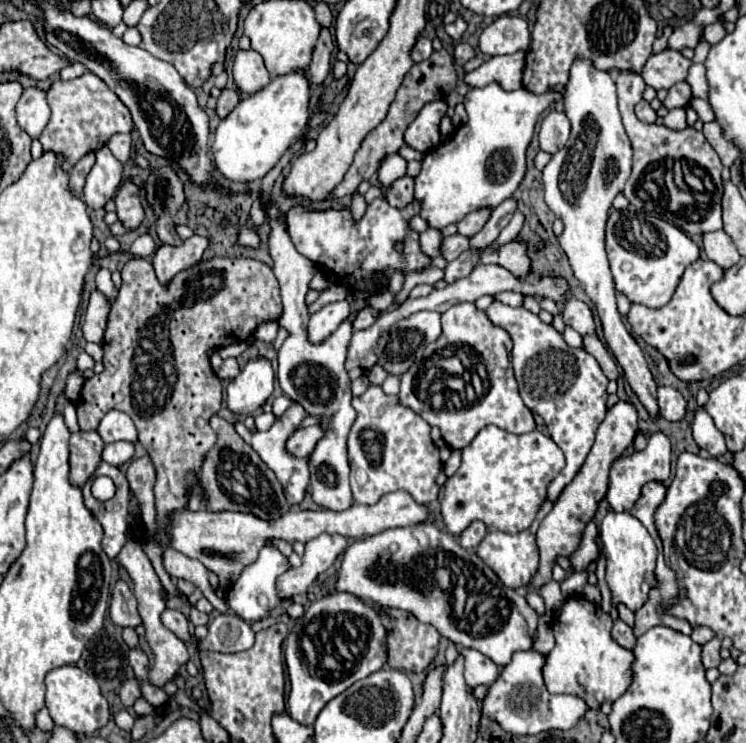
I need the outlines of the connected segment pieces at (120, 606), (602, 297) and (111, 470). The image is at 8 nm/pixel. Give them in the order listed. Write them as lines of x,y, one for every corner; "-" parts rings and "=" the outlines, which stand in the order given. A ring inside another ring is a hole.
123,580
117,581
117,585
112,590
109,613
115,625
121,625
121,627
143,625
139,611
137,611
137,599
131,593
129,585
=
577,57
571,67
571,77
565,85
563,103
565,115
571,121
571,137
567,141
567,147
555,153
549,165
543,169
545,203
565,223
565,231
559,237
559,243
569,257
575,277
581,281
583,289
597,305
597,313
601,317
603,333
611,353
623,367
631,389
637,393
649,415
661,417
657,405
657,385
645,363
643,351
625,329
623,319
617,311
615,285
605,251
605,223
609,217
609,209
613,199
623,191
629,179
633,155
617,109
617,91
611,73
597,69
591,59
=
101,463
93,477
83,485
83,497
85,505
95,513
97,521
103,525
105,537
103,537
103,551
109,555
109,559
115,559
121,551
121,547
127,543
127,527
129,527
129,501
131,501
131,489
125,473
109,463
-
99,475
107,475
113,479
117,493
111,501
99,501
91,495
93,479

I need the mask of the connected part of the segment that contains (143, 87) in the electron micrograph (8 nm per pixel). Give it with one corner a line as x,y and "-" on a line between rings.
41,1
37,9
43,11
45,37
71,61
83,63
91,73
101,77
111,91
127,105
133,123
141,133
145,149
153,155
165,157
179,163
179,167
189,175
189,181
197,187
213,185
221,195
229,195
231,189
219,185
215,177
215,165
209,157
209,117
197,105
197,95
177,73
177,69
153,57
141,47
131,47
123,39
115,37
107,25
91,17
77,17
69,9
57,3

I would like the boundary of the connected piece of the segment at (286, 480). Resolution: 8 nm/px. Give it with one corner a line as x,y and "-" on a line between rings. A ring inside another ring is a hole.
293,403
281,417
277,417
277,421
273,423
273,427
267,429
267,431
255,431
255,433
251,433
241,421
235,421
235,431
239,433
239,437
241,437
245,443
249,443
255,451
259,451
259,457
263,457
265,465
271,467
271,471
277,475
279,483
283,485
283,493
285,493
287,501
289,501
293,507
299,505
299,503
305,499
305,495
307,495
307,487
309,487
309,461
307,461
307,459
301,459
301,457
293,457
293,455
285,449
285,443
287,443
287,439
301,427
301,423
303,423
305,417
307,417
307,411
303,409
303,405

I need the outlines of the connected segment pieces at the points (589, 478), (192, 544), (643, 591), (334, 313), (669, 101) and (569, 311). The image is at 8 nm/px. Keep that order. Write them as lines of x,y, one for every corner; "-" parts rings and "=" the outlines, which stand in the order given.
617,401
607,411
607,417
599,425
595,445
593,445
591,453
587,455
583,467
579,469
575,479
563,489
563,493
555,501
555,507
551,509
551,513
541,521
541,527
537,531
541,565
539,565
537,573
533,575
533,579
529,581
527,589
541,589
545,583
549,583
553,579
551,573
553,573
553,567
557,565
557,557
561,557
561,555
571,557
577,551
587,523
595,519
599,503
607,495
609,471
611,471
613,461
617,461
625,453
625,449
633,443
635,435
637,435
637,407
631,401
=
393,491
383,495
375,505
351,505
351,509
343,511
343,513
335,513
329,509
321,509
321,511
303,511
299,507
291,509
289,513
281,515
279,519
259,519
253,513
239,513
239,511
219,511
219,513
211,513
211,511
199,511
199,513
191,513
189,509
185,509
183,513
177,513
173,519
173,527
171,527
171,545
173,549
181,551
183,555
191,557
191,559
199,559
209,571
213,571
219,577
219,583
223,587
229,587
229,583
235,583
239,579
239,575
243,573
245,567
249,567
251,563
257,561
261,547
273,545
271,539
283,539
287,543
307,543
315,537
319,537
321,533
337,533
343,537
353,537
353,539
361,539
361,537
369,537
375,533
381,533
387,527
405,527
405,525
415,525
415,523
423,523
423,521
433,521
435,515
433,511
423,505
417,503
407,491
=
609,511
605,515
605,519
601,521
599,535
601,535
605,557
607,557
605,581
611,589
611,603
613,603
611,617
619,619
617,617
617,605
619,603
631,611
637,611
647,603
649,591
659,585
657,575
655,575
657,547
655,547
651,535
647,533
647,529
641,525
641,521
635,521
635,517
631,517
629,513
=
345,299
345,301
325,305
321,311
311,315
309,325
307,325
309,343
313,343
313,345
323,343
349,317
349,313
351,313
351,305
=
687,81
675,83
675,85
669,89
669,93
667,93
665,101
663,101
663,107
665,107
667,111
677,109
677,107
687,107
689,101
691,101
691,97
693,97
693,93
691,93
691,85
689,85
=
575,297
567,299
567,303
563,307
563,319
565,319
565,325
571,325
577,333
595,335
593,313
583,301
579,301

